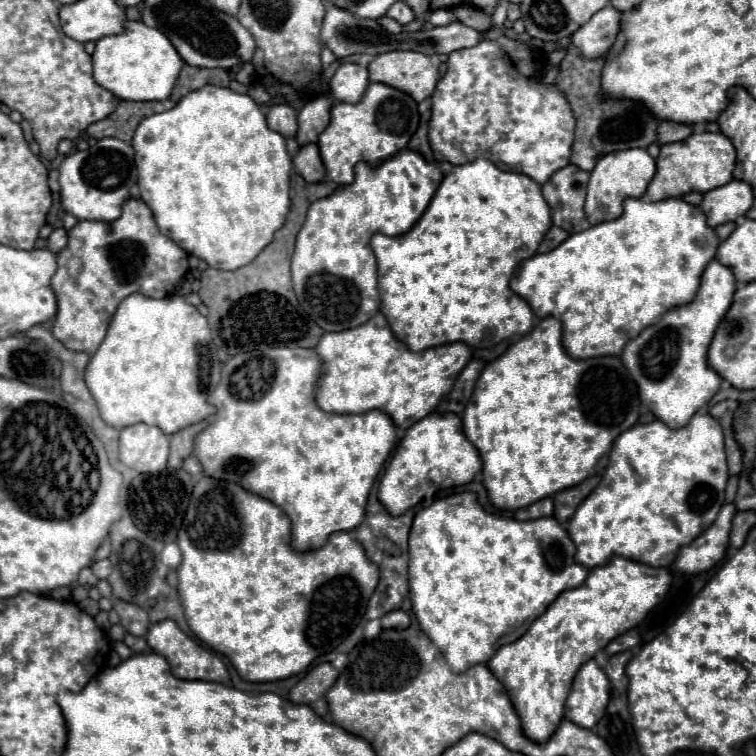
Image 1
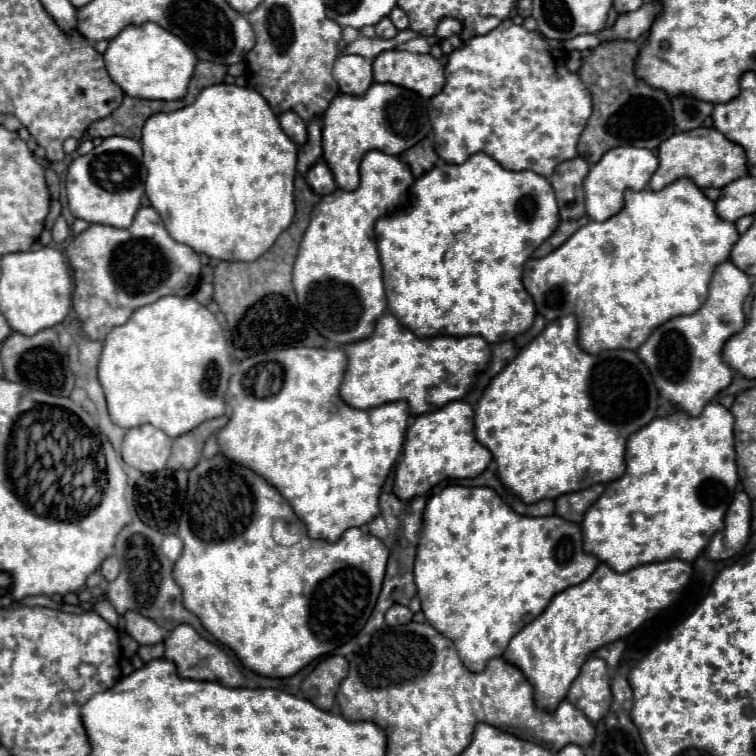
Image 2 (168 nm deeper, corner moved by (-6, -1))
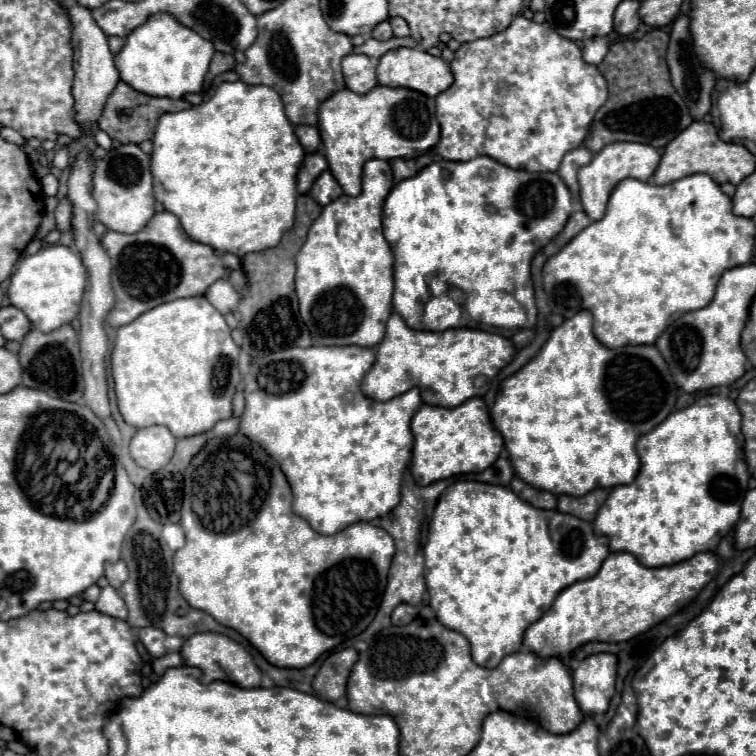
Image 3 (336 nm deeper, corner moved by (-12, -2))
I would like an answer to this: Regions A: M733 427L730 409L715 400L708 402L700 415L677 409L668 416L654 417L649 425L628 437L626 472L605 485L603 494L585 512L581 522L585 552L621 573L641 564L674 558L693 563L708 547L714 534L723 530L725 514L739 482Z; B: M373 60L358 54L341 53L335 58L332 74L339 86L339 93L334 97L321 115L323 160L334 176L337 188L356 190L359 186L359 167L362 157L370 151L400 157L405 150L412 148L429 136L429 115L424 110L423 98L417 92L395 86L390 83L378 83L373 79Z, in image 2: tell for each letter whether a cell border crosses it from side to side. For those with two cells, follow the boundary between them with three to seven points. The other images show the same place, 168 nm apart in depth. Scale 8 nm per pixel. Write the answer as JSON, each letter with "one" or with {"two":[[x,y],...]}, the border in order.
{"A":"one","B":{"two":[[373,81],[363,93],[339,93]]}}

